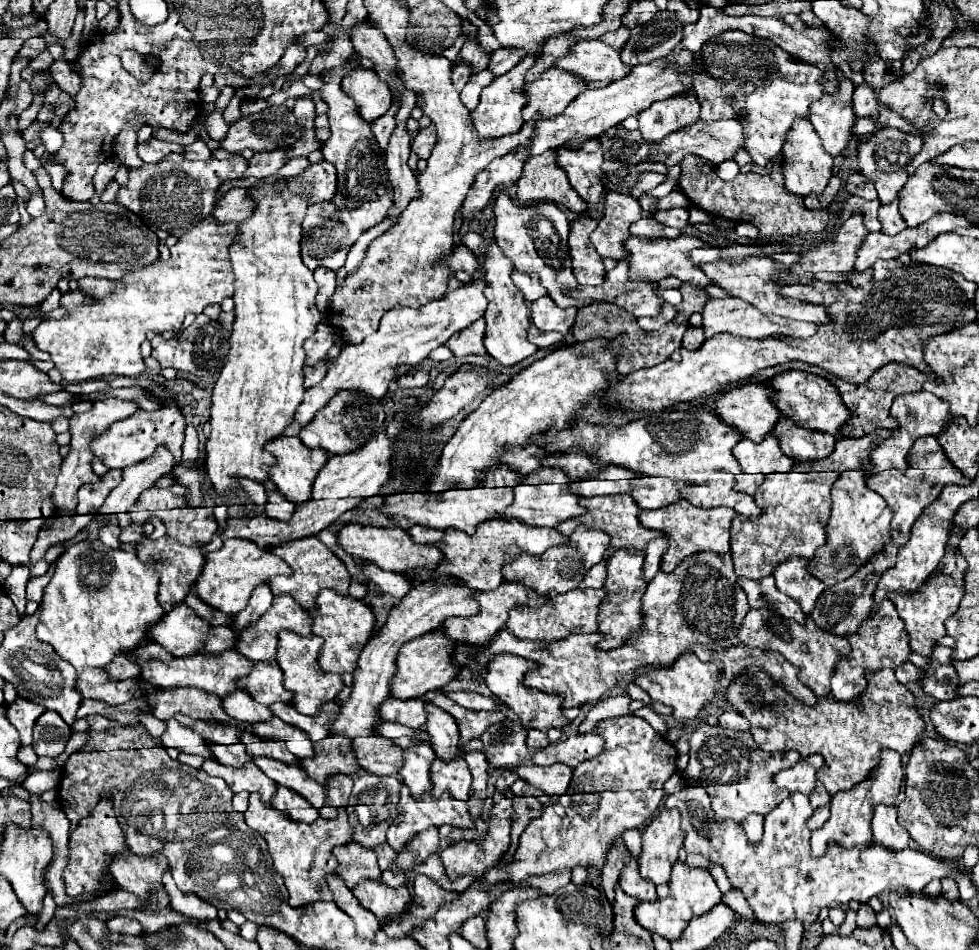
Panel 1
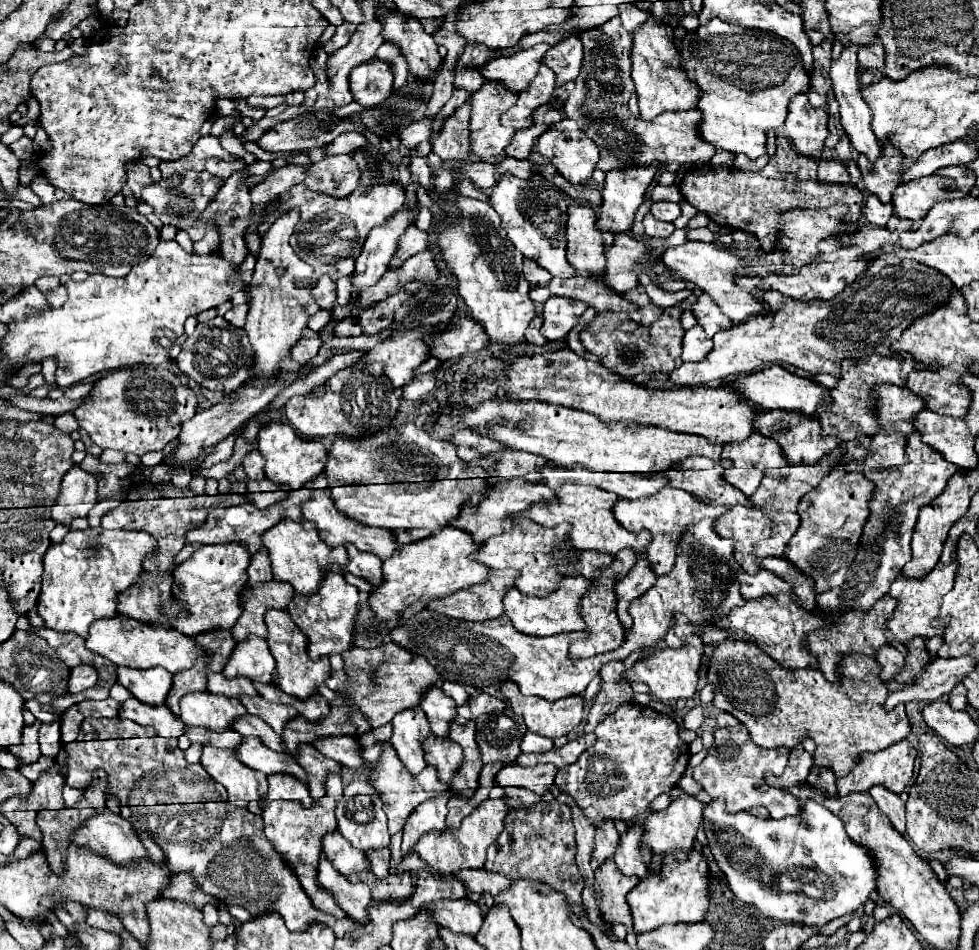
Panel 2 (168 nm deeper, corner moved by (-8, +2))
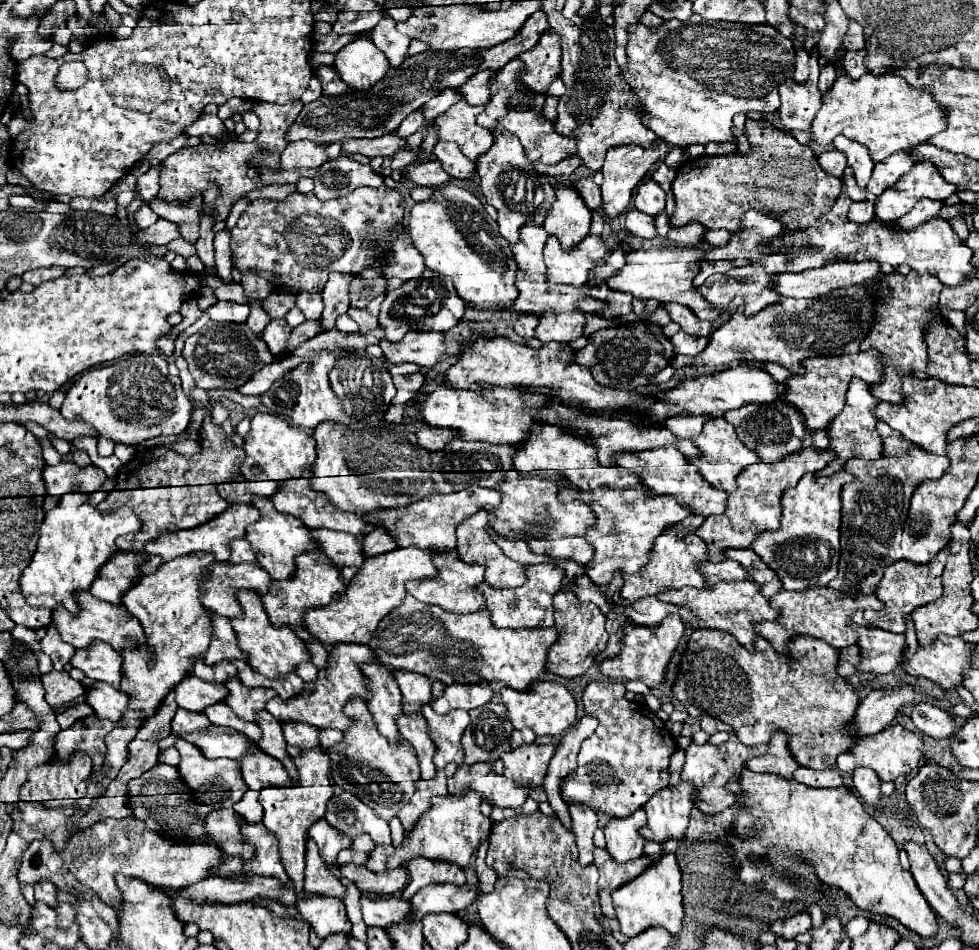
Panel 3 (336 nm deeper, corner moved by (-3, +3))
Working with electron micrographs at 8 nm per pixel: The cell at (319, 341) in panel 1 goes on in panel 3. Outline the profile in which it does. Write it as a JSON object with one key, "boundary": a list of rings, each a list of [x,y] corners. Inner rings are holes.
{"boundary":[[[275,318],[267,324],[267,328],[263,330],[263,340],[265,340],[267,348],[273,352],[273,356],[279,356],[287,348],[287,340],[291,336],[291,330],[293,328],[281,318]]]}

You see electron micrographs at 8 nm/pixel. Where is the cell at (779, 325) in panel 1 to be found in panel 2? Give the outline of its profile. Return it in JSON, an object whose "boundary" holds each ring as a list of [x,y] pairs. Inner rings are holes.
{"boundary":[[[698,295],[696,303],[692,305],[690,311],[696,317],[698,325],[706,331],[708,337],[714,337],[718,331],[732,327],[732,321],[726,315],[722,315],[722,311],[706,295]]]}

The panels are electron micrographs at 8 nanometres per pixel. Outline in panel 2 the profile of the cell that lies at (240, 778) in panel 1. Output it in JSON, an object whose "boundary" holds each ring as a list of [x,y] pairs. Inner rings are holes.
{"boundary":[[[202,747],[202,767],[216,783],[228,791],[228,801],[236,807],[246,807],[248,801],[260,801],[266,793],[266,775],[242,765],[230,749]]]}

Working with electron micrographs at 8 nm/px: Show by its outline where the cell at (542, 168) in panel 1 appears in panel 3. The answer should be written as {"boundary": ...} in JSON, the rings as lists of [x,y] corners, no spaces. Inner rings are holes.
{"boundary":[[[583,178],[583,180],[575,182],[573,188],[581,194],[581,198],[585,200],[585,204],[587,204],[589,210],[597,210],[601,206],[601,190],[599,190],[599,186],[593,180]]]}

